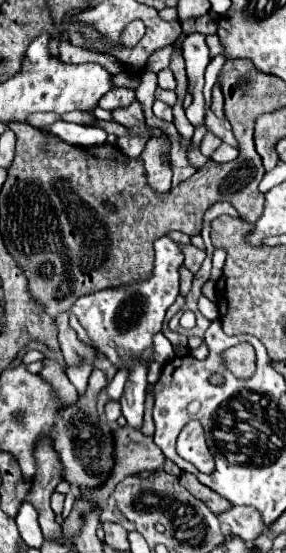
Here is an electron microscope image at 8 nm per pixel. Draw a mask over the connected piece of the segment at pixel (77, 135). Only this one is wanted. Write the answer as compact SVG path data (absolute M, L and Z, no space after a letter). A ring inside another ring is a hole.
M57 120L55 124L45 128L47 132L59 136L67 144L77 144L77 146L95 146L95 144L105 144L107 132L99 126L83 126L83 124L71 124L65 120Z

